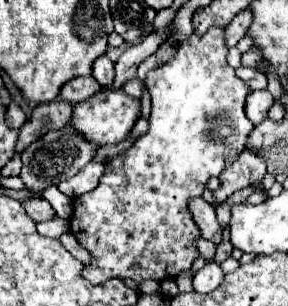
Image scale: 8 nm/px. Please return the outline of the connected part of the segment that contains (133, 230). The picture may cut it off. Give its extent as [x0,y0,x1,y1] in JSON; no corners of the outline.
[70,28,254,286]

